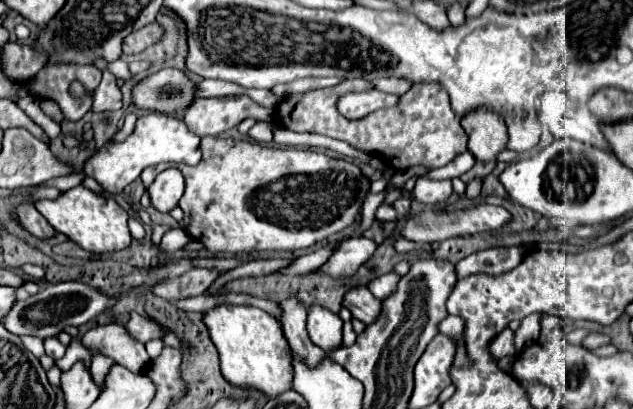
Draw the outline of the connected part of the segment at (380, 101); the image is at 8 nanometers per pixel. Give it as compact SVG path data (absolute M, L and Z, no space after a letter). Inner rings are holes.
M364 91L364 93L348 93L340 97L338 109L348 119L360 119L370 111L376 111L382 107L394 107L396 103L398 103L396 95L388 95L382 91Z

